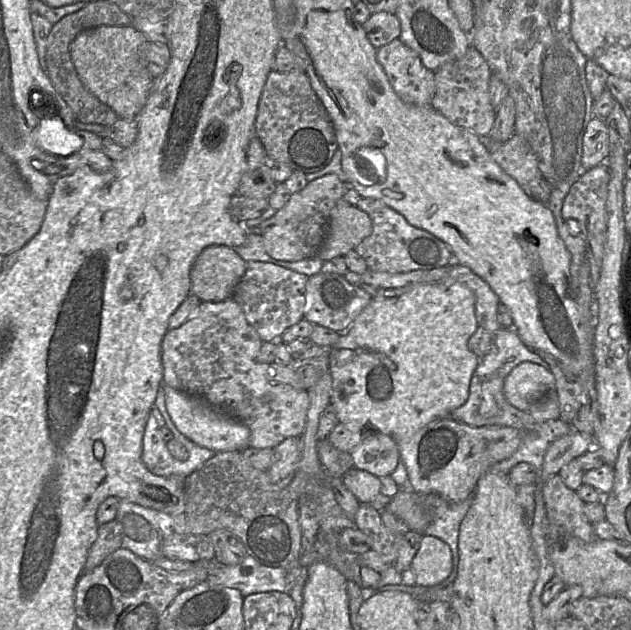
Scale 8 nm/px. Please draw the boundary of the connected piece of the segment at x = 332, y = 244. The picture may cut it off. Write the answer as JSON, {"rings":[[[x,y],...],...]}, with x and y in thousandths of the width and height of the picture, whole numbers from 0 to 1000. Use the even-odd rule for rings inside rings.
{"rings":[[[544,314],[525,335],[518,375],[499,406],[512,414],[545,408],[590,368],[585,341]]]}

